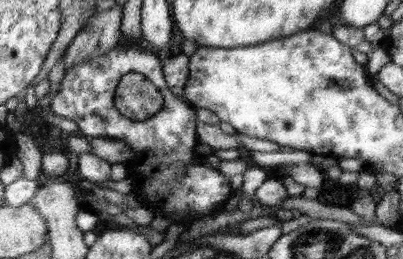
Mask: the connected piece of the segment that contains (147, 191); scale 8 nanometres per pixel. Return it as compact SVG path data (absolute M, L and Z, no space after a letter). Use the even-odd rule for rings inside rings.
M134 41L132 43L122 43L122 45L118 45L114 47L112 50L107 51L106 53L96 56L96 58L92 58L90 60L84 60L83 63L76 65L75 67L70 67L65 71L64 76L62 76L62 82L59 83L60 88L58 88L58 92L54 92L52 94L52 98L50 98L50 104L48 104L48 109L54 113L54 115L60 115L60 117L66 117L66 119L70 119L70 121L74 121L74 126L79 129L79 133L82 136L87 137L90 135L92 137L104 137L110 139L120 139L120 141L124 141L130 149L132 149L132 160L129 163L126 163L126 167L128 167L129 177L131 177L136 182L136 187L131 193L135 193L136 197L139 197L141 203L144 205L148 203L149 205L153 205L159 210L158 214L162 214L164 217L168 217L168 219L172 219L173 223L188 223L192 224L193 221L197 218L202 218L205 215L216 215L216 213L209 214L208 211L216 210L220 203L224 203L224 201L228 201L232 197L232 186L230 186L230 178L227 178L218 170L216 167L208 166L208 164L202 164L202 156L198 151L196 151L196 146L199 145L198 137L196 136L196 110L194 107L184 100L180 100L179 97L176 97L172 90L168 88L168 84L166 84L166 80L164 79L163 73L163 63L160 62L160 58L158 54L152 52L152 50L148 50L146 44L140 41ZM126 73L140 73L144 75L148 81L151 81L157 88L162 92L162 96L164 96L164 105L162 105L162 109L156 113L156 115L152 115L152 117L148 117L143 122L132 122L127 121L126 118L120 115L118 109L114 107L114 91L116 91L116 87L118 87L118 82L120 78Z

